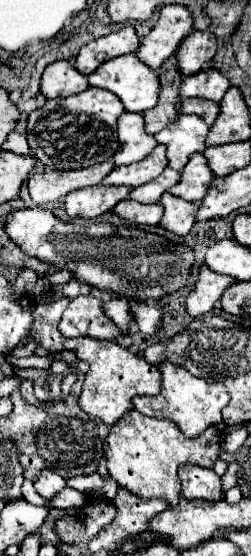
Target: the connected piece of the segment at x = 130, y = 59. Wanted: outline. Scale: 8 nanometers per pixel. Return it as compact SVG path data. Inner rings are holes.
M135 53L121 55L121 57L115 57L115 59L103 63L95 73L89 75L89 85L109 89L111 93L115 93L121 99L121 103L125 105L125 111L133 111L133 113L143 113L143 111L155 107L159 91L161 91L157 73L151 67L147 67L143 61L139 61Z

